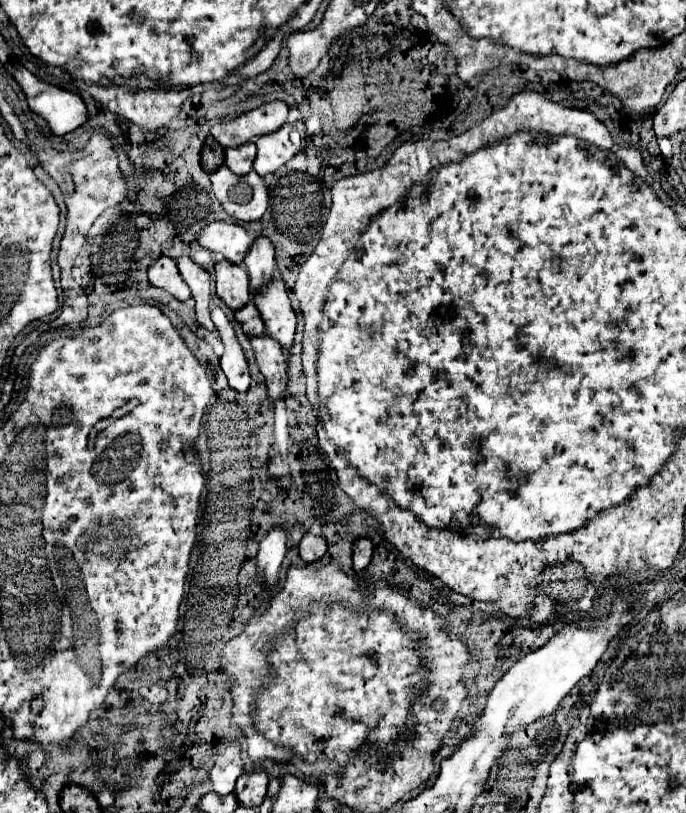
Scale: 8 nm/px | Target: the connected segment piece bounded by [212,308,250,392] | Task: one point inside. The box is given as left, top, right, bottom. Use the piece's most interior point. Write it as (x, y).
(234, 364)

